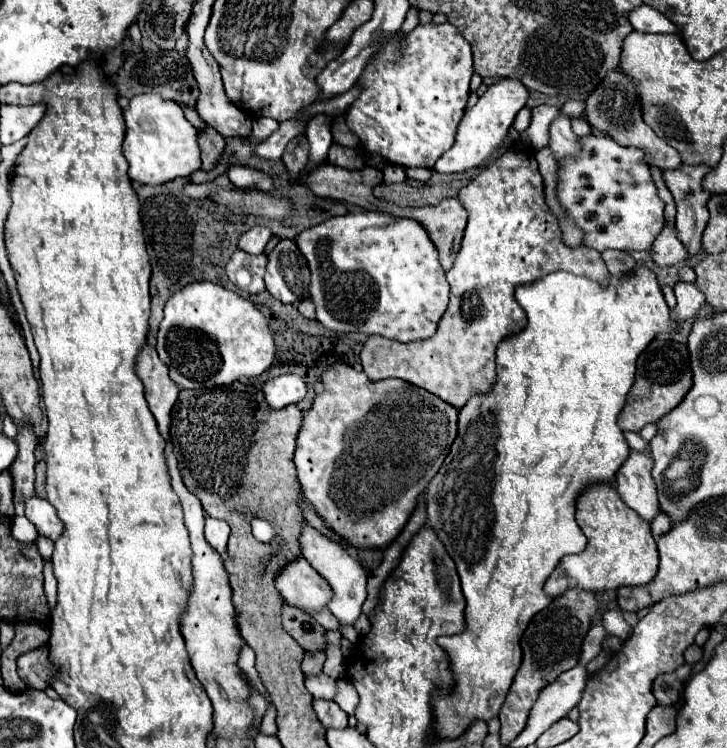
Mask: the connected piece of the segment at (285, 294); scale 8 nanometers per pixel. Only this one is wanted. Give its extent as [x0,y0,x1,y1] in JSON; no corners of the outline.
[265,239,309,305]

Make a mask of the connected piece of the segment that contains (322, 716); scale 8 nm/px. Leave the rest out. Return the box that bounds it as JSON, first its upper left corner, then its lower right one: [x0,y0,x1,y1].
[313,699,347,729]

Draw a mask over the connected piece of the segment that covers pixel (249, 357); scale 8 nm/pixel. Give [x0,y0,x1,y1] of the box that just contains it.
[157,281,275,389]

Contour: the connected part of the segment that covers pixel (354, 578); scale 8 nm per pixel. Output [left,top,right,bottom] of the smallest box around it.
[299,523,367,625]

